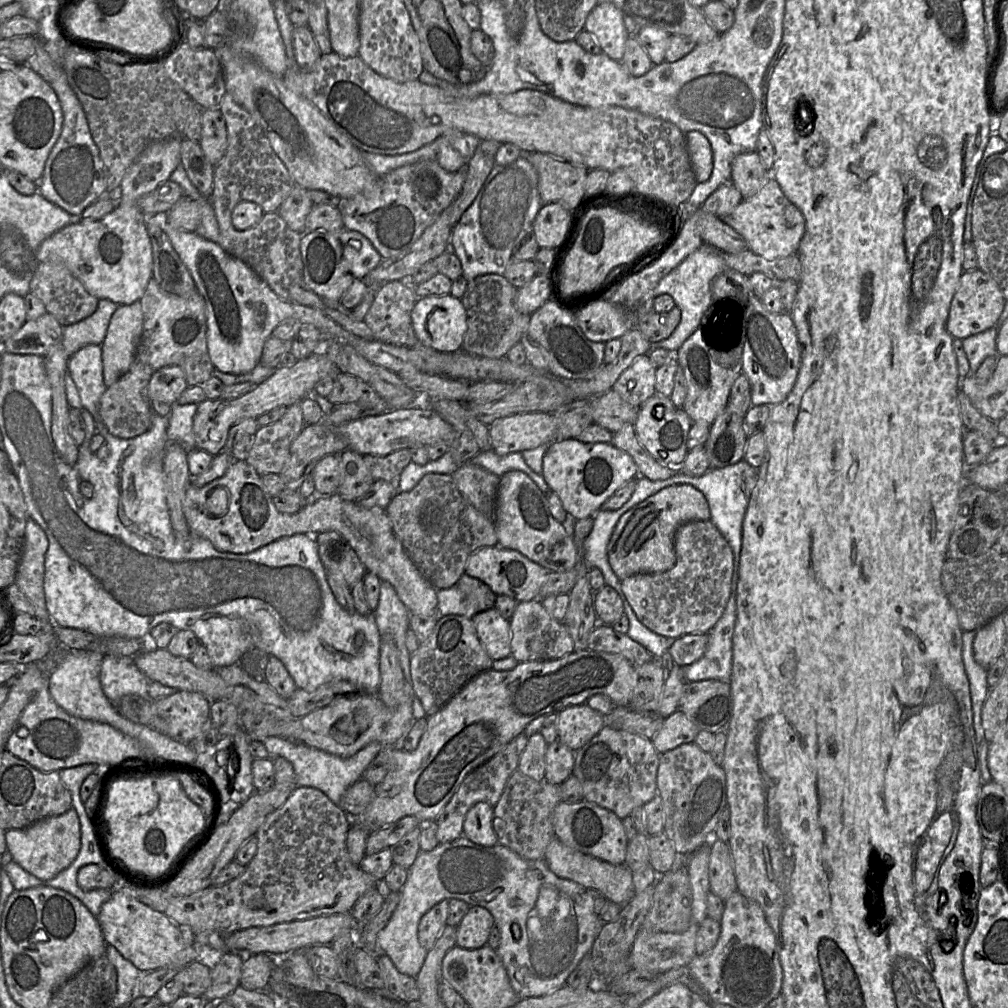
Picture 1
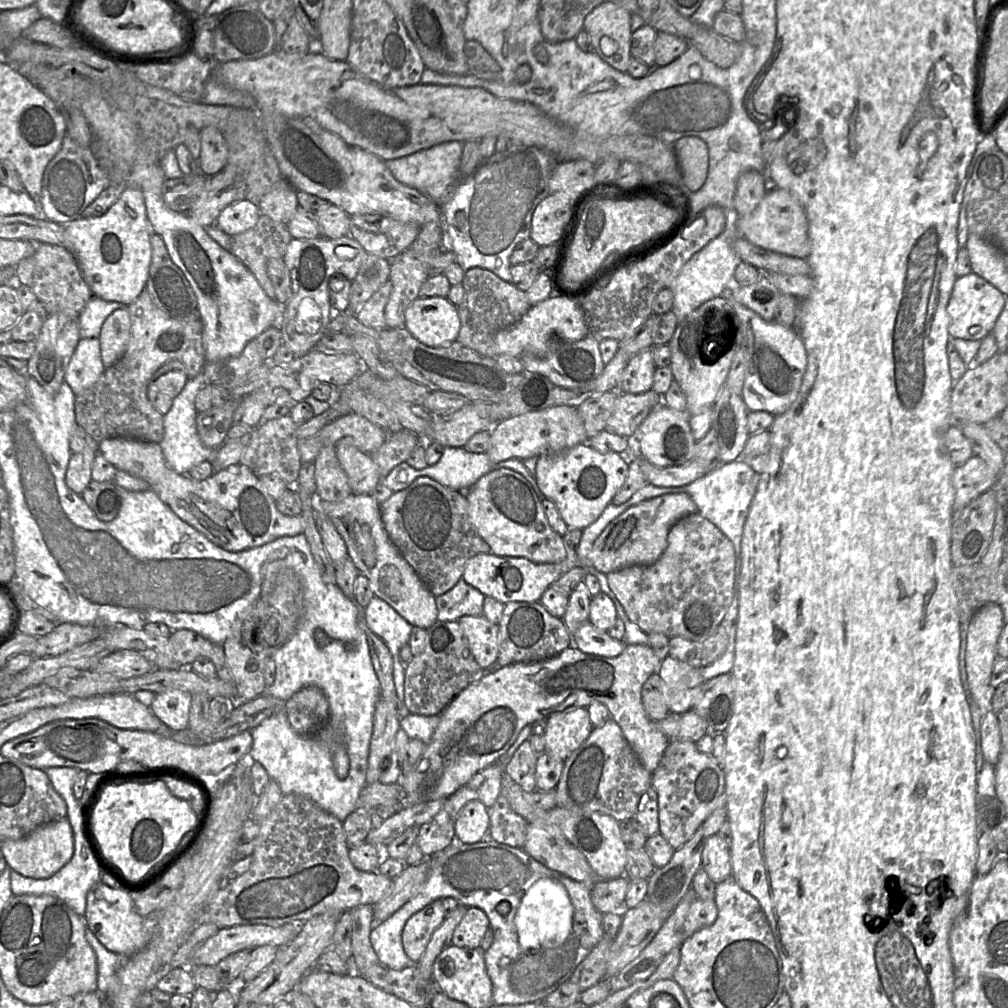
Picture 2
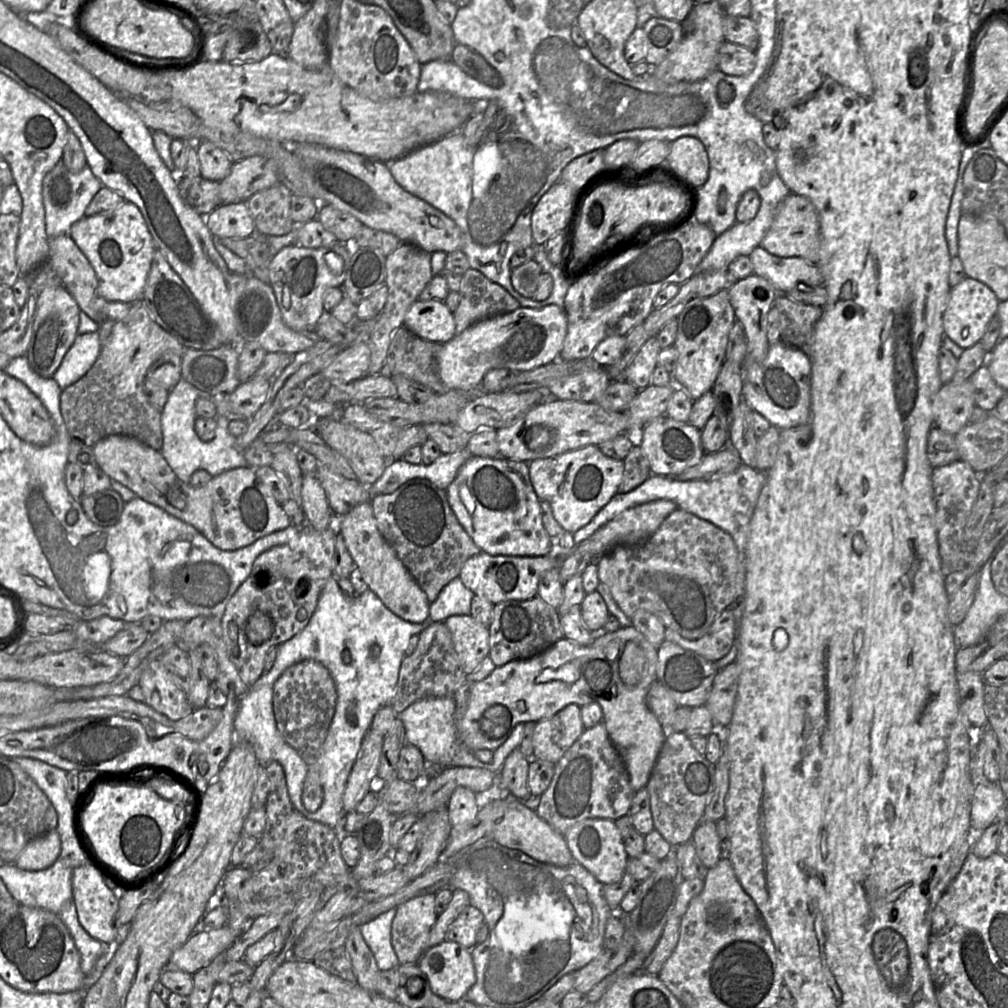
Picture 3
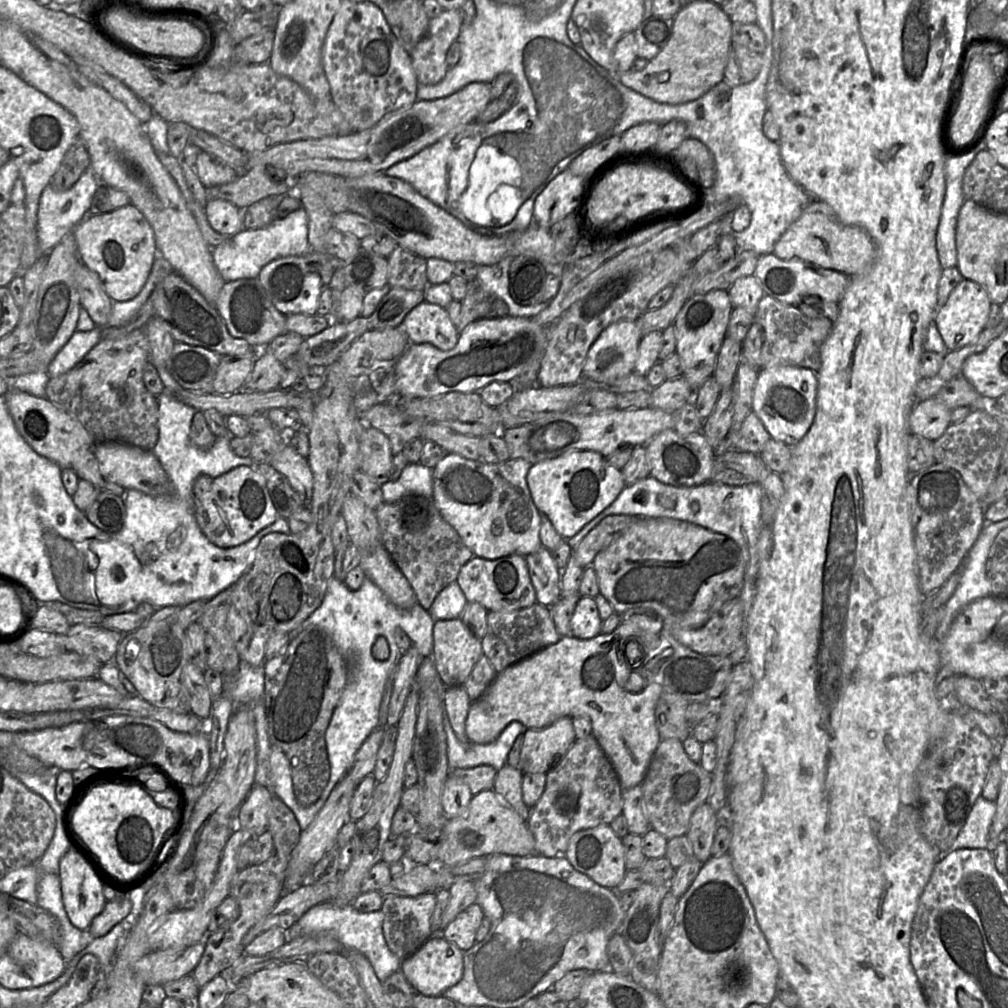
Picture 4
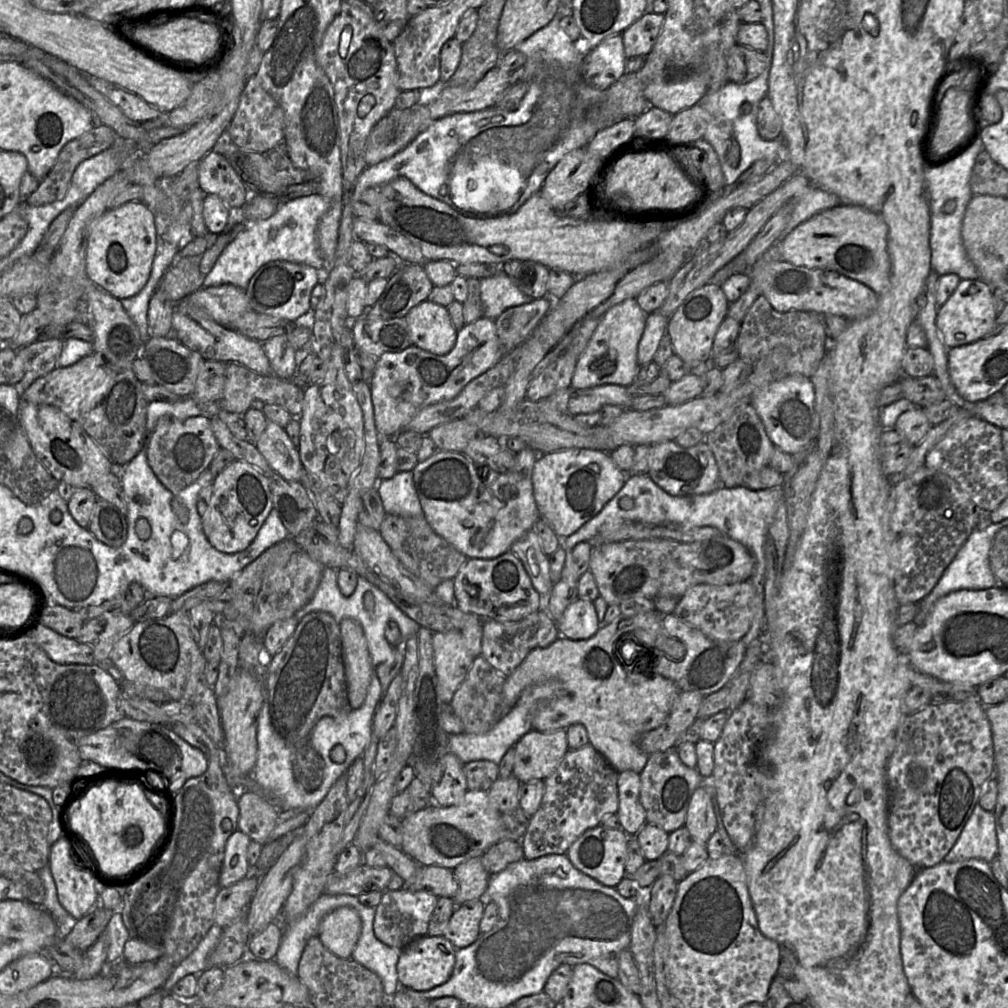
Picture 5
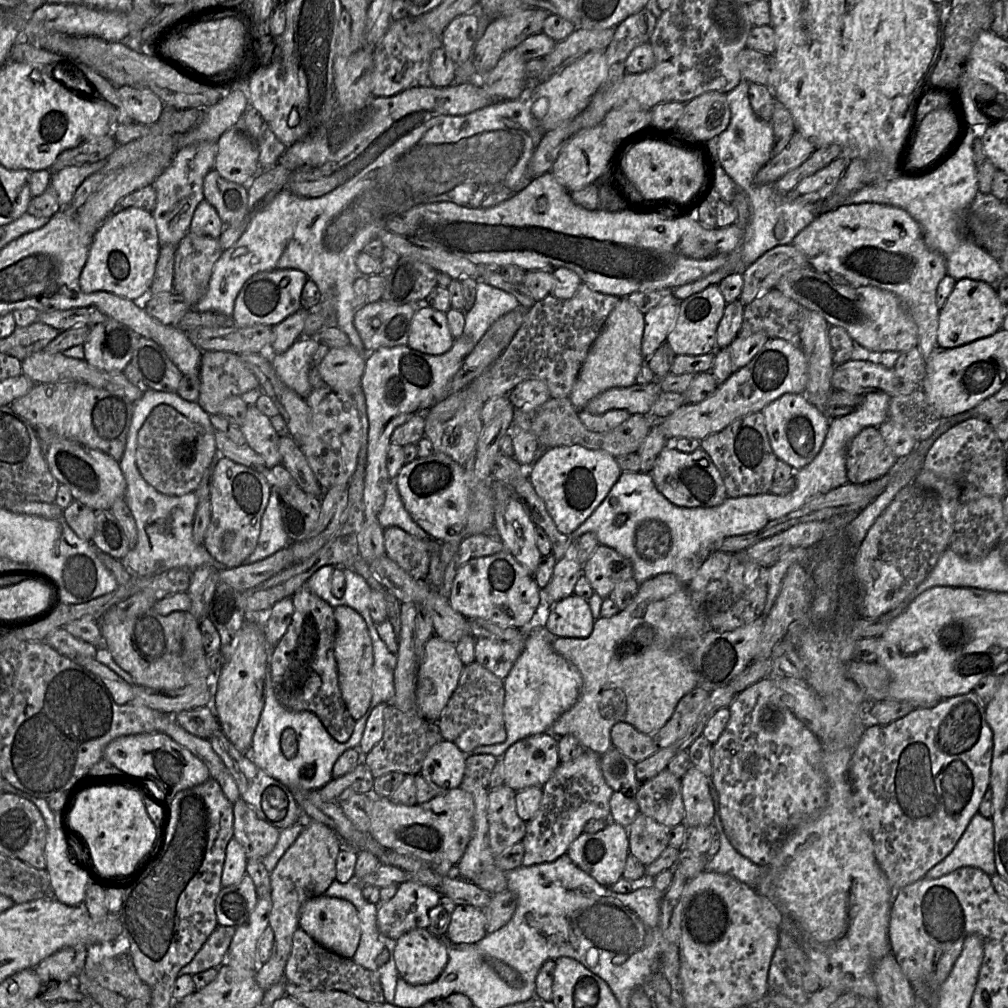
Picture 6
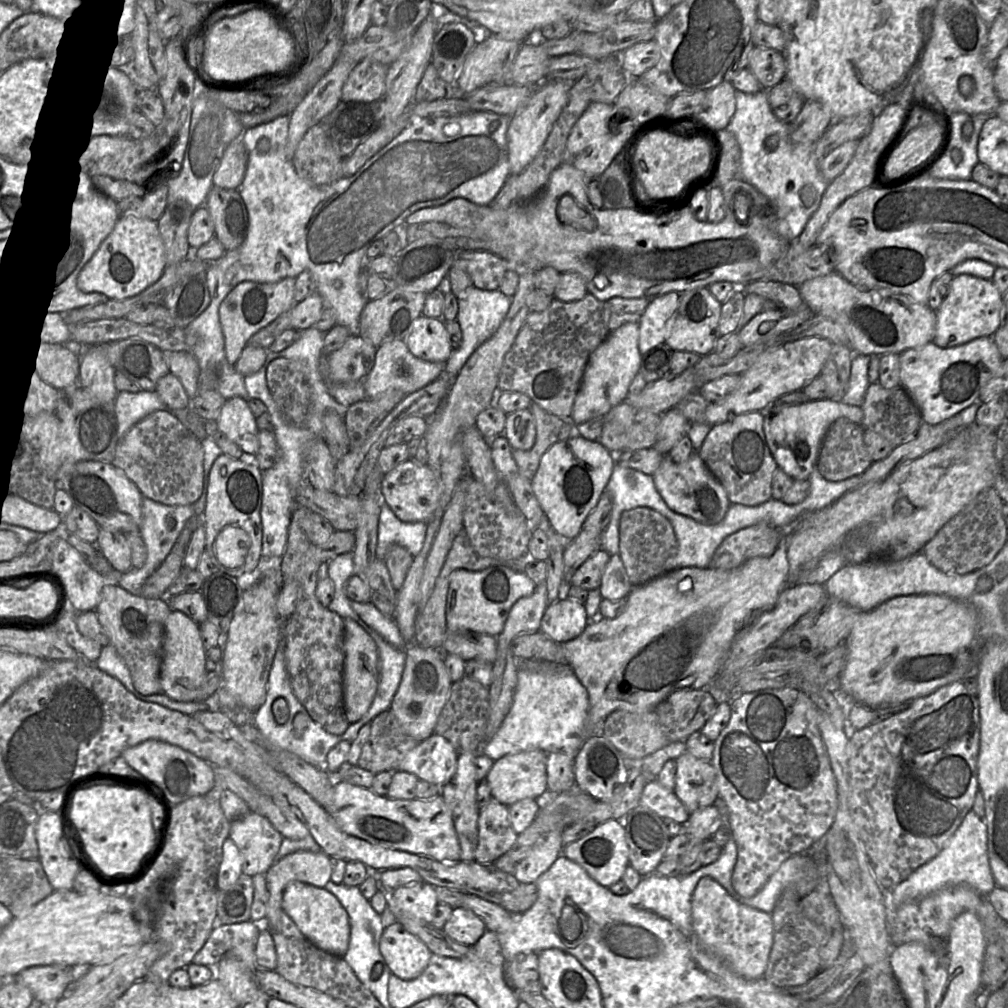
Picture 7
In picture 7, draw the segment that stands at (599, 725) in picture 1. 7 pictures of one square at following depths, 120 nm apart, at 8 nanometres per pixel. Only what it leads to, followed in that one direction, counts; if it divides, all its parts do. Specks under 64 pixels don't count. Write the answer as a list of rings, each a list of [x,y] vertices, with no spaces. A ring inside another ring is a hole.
[[[529,750],[506,755],[495,761],[485,779],[493,798],[510,807],[525,798],[542,799],[547,796],[547,759],[547,752]]]

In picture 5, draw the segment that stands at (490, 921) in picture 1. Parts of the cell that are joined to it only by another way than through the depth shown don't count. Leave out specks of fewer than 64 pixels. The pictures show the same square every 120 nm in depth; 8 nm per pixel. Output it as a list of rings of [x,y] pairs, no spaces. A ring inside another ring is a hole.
[[[471,900],[456,907],[443,937],[456,949],[465,948],[474,943],[480,933],[480,922],[485,905],[480,900]]]

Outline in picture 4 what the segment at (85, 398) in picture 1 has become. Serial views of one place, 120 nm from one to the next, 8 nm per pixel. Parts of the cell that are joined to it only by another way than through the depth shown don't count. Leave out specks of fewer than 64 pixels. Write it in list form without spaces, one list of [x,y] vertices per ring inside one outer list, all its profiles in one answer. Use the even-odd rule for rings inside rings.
[[[101,328],[91,331],[75,331],[69,341],[58,351],[50,362],[47,373],[60,376],[75,367],[86,354],[101,341]]]

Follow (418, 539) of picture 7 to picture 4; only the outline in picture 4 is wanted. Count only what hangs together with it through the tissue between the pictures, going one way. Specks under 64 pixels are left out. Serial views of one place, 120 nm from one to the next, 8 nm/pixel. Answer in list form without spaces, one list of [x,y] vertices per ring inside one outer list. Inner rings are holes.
[[[409,463],[398,480],[389,480],[380,485],[383,501],[393,503],[411,493],[432,497],[432,473],[433,469],[430,467],[420,463]]]

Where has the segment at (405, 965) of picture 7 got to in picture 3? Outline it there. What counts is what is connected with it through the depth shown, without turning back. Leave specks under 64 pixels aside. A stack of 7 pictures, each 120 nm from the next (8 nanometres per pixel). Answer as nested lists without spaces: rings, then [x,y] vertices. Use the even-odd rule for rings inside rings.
[[[445,940],[427,949],[418,966],[426,974],[433,993],[447,1001],[465,998],[476,982],[470,950],[453,941]]]

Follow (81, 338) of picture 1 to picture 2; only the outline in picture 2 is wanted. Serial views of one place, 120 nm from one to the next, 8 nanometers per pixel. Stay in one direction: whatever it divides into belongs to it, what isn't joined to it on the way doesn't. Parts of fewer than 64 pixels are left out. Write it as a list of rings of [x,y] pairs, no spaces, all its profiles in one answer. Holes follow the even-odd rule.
[[[92,297],[78,317],[80,338],[98,338],[106,318],[115,310],[127,307],[116,301]]]

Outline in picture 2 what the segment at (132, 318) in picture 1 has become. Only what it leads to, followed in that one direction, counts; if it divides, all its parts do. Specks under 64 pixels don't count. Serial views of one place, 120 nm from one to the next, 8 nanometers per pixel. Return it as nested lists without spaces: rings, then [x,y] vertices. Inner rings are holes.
[[[127,307],[112,312],[104,321],[100,336],[100,352],[104,368],[114,365],[125,353],[131,337],[131,321]]]

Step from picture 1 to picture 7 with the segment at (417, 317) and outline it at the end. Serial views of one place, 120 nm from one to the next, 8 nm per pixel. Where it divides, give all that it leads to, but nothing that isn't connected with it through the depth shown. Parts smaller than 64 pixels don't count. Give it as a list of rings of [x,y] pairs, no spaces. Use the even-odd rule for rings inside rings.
[[[420,315],[413,323],[405,342],[417,358],[429,362],[446,362],[453,352],[442,319]]]

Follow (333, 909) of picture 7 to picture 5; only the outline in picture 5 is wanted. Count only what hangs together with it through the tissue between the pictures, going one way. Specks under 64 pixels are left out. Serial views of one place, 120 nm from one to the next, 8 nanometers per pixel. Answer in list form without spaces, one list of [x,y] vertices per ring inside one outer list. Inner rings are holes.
[[[340,907],[325,915],[317,937],[326,949],[339,958],[350,959],[361,934],[359,914],[350,907]]]

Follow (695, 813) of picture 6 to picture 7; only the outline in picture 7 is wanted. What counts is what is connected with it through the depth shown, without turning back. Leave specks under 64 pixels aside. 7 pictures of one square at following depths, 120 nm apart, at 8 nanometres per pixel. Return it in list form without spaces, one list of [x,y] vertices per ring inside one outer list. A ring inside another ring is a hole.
[[[688,751],[676,759],[675,783],[674,793],[690,814],[713,805],[718,797],[712,763],[700,760]]]

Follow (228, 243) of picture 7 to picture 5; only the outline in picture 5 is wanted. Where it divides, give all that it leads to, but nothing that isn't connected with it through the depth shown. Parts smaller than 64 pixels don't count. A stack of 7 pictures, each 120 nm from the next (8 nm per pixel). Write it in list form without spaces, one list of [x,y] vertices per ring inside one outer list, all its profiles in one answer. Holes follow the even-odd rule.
[[[208,152],[198,165],[198,182],[205,195],[218,196],[230,209],[243,207],[250,192],[223,154]]]

